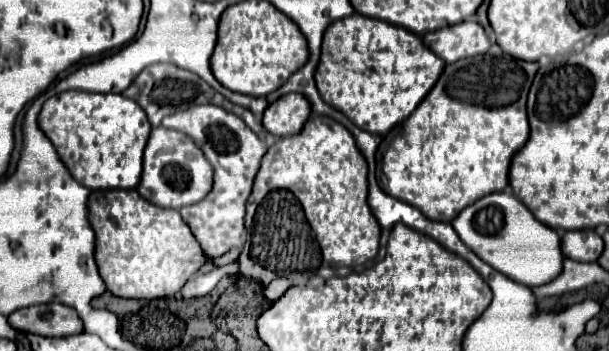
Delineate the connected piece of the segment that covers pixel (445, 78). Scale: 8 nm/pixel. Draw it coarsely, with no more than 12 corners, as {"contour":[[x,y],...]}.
{"contour":[[538,63],[446,65],[380,145],[386,191],[448,223],[506,191]]}

